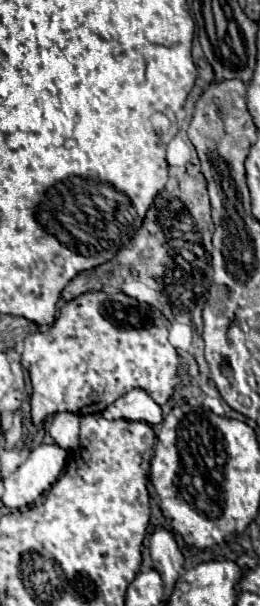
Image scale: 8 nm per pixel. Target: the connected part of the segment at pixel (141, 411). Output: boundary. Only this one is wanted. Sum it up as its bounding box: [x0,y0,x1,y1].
[102,389,162,425]

